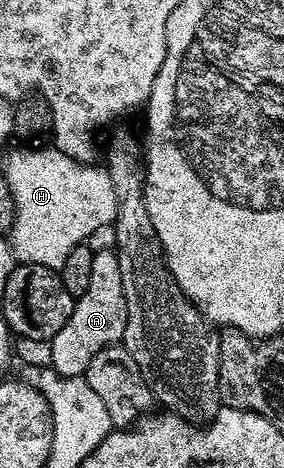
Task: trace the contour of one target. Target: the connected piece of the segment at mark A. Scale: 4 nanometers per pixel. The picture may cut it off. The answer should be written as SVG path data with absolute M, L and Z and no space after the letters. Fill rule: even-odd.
M96 252L93 259L93 271L89 275L89 291L76 300L73 315L55 337L50 338L51 364L60 377L83 377L87 372L89 363L95 355L110 345L122 342L127 326L127 304L125 303L125 287L121 287L121 263L114 252Z

